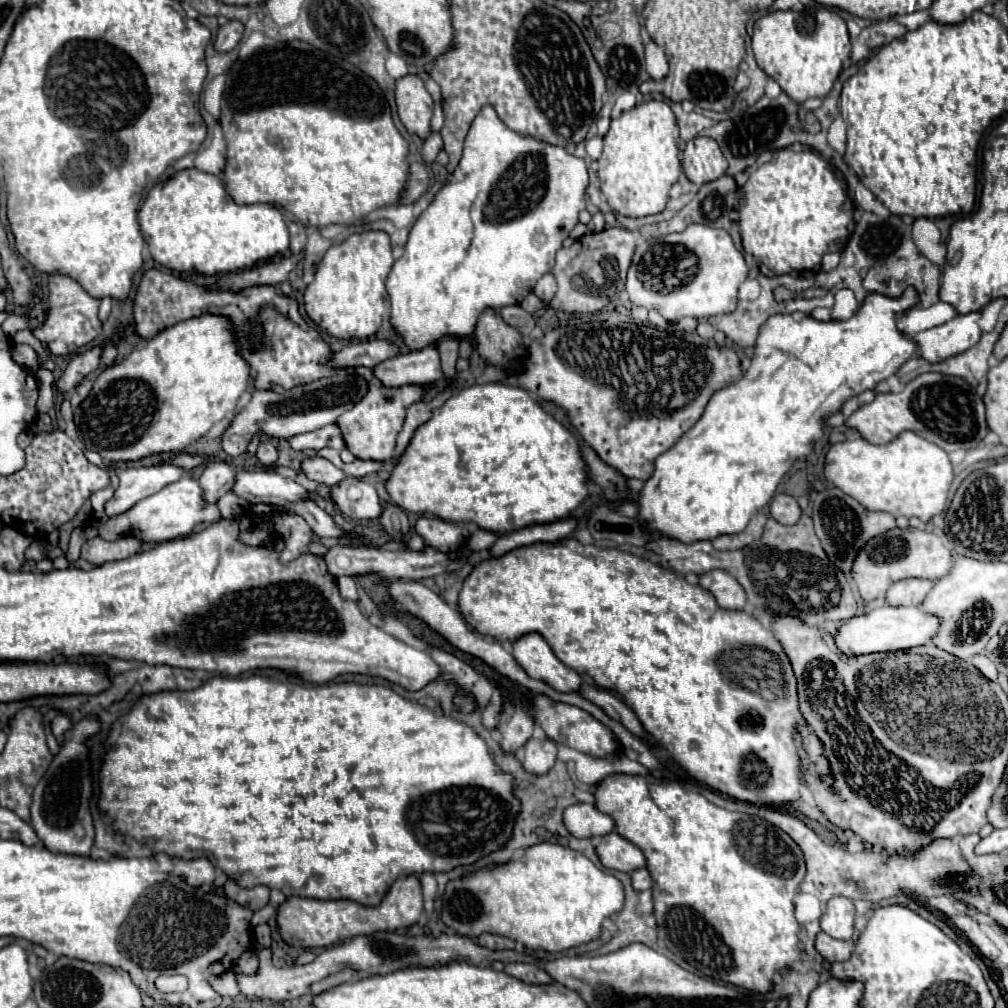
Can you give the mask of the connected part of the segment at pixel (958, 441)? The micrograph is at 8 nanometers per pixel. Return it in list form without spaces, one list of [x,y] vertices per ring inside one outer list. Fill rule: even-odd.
[[[940,373],[918,375],[900,393],[878,393],[872,403],[852,413],[846,425],[858,429],[870,443],[890,443],[900,433],[914,431],[948,453],[978,447],[990,431],[982,397],[962,379]]]

